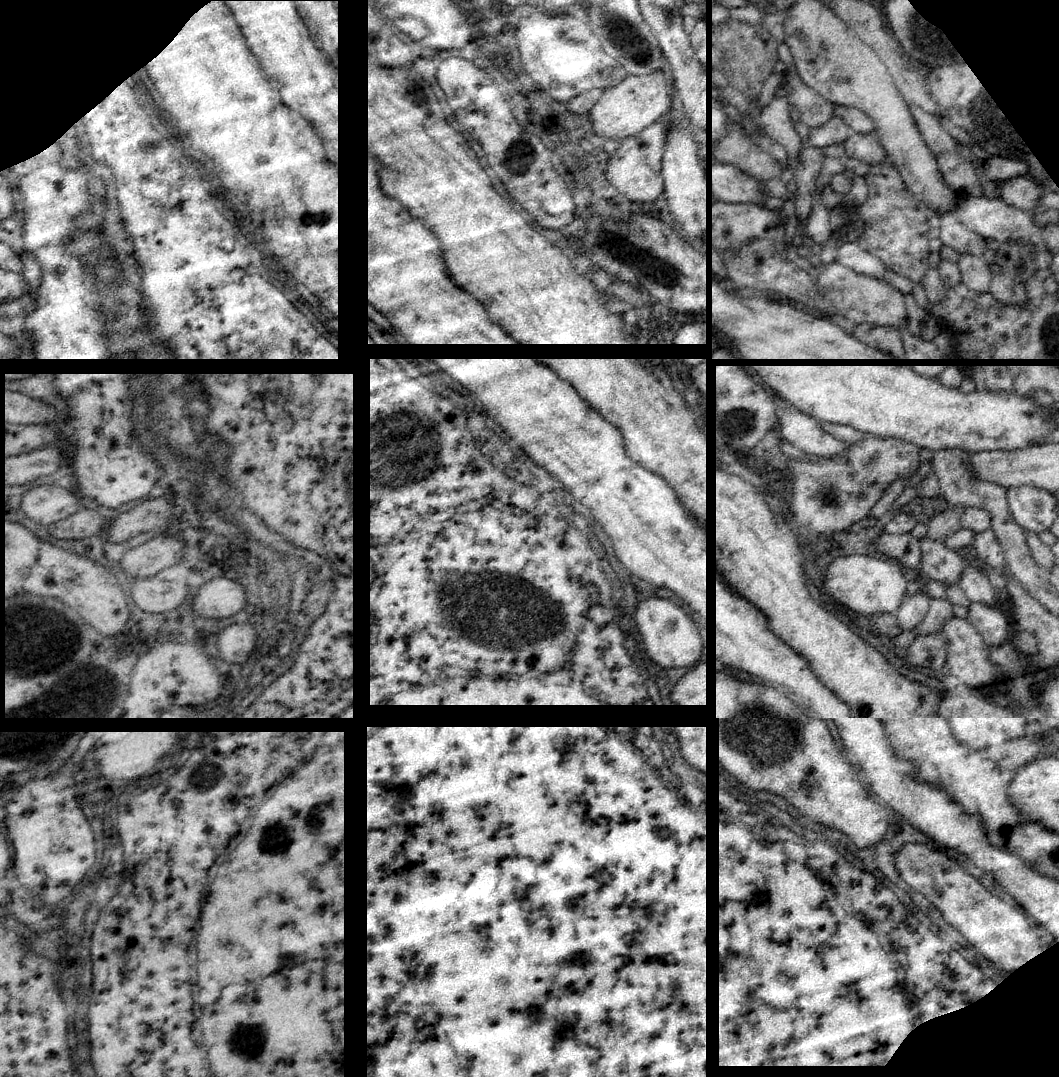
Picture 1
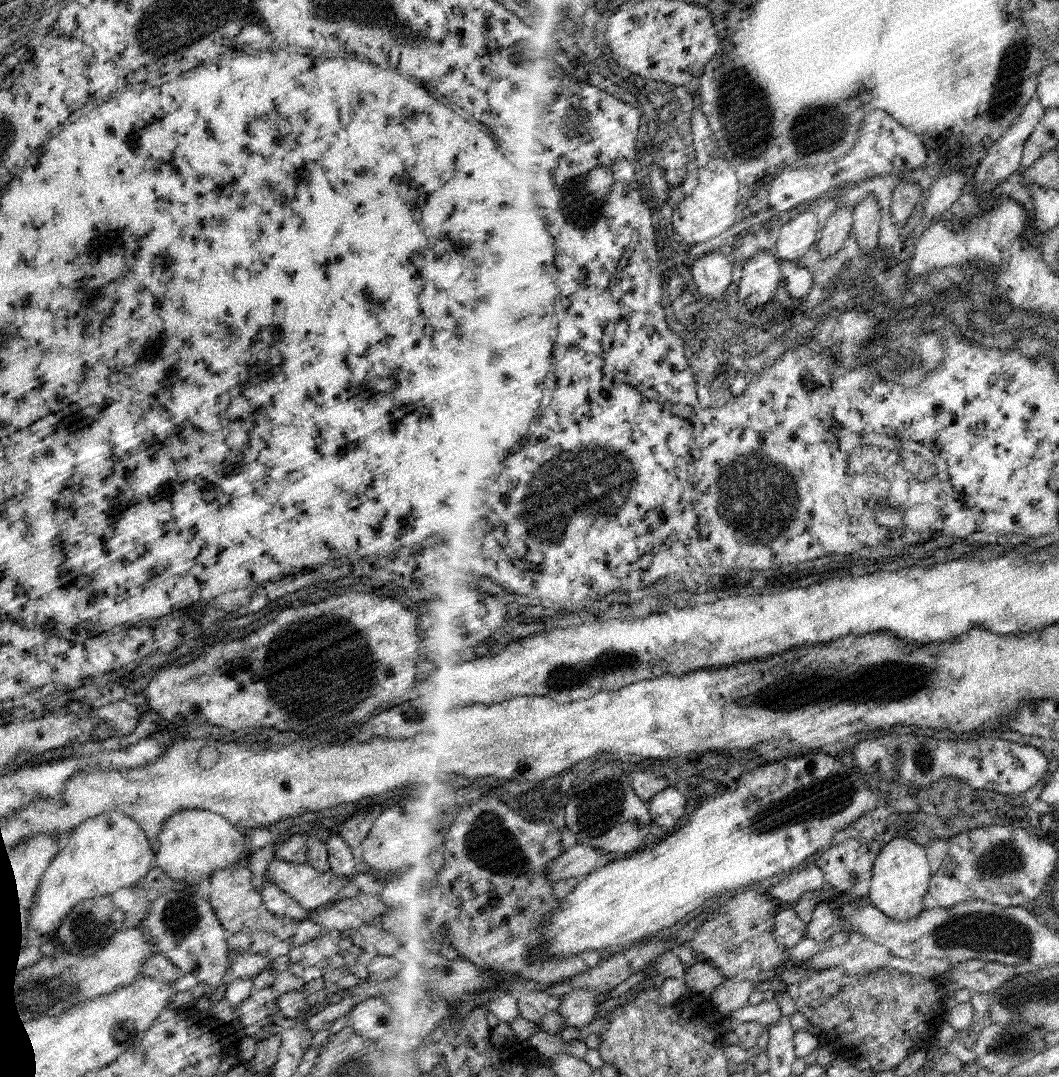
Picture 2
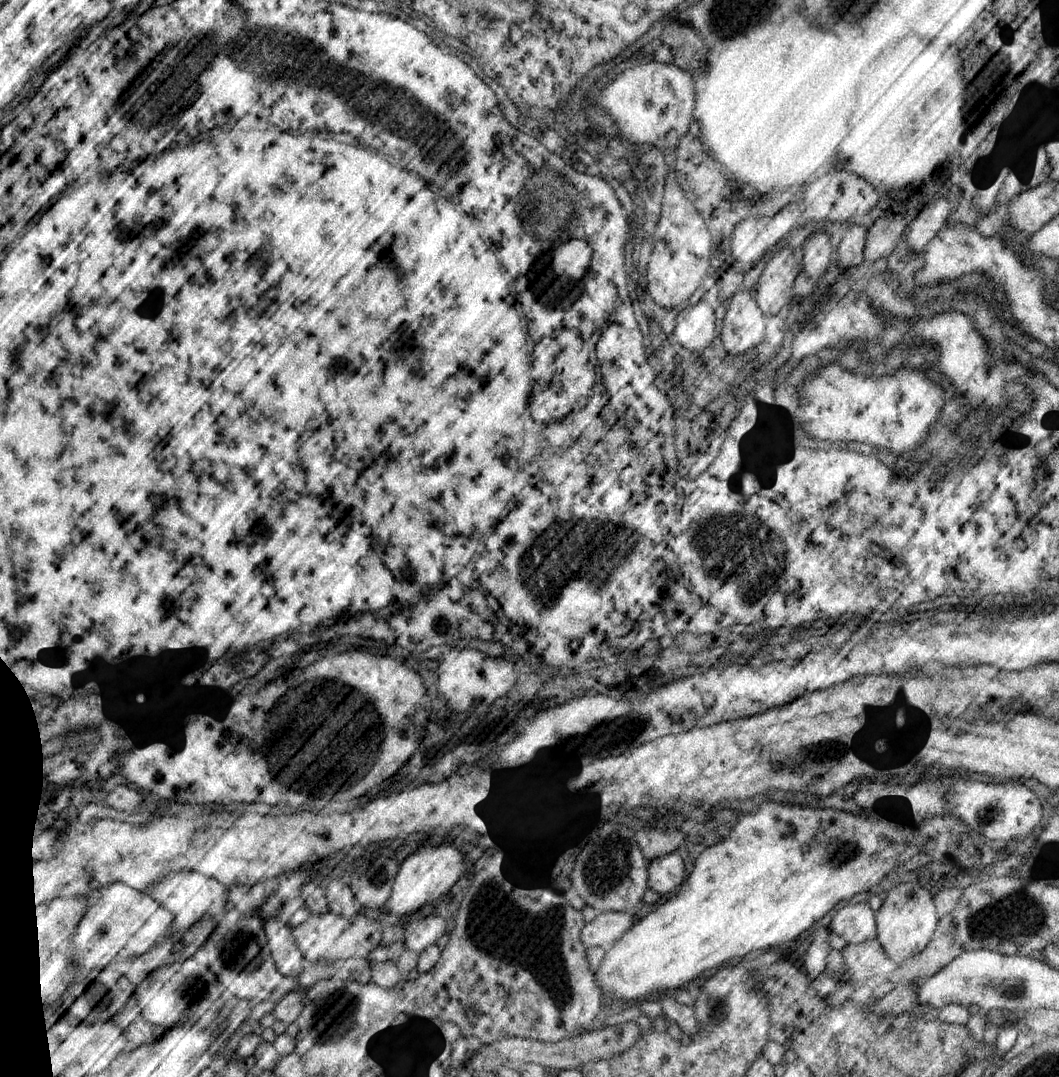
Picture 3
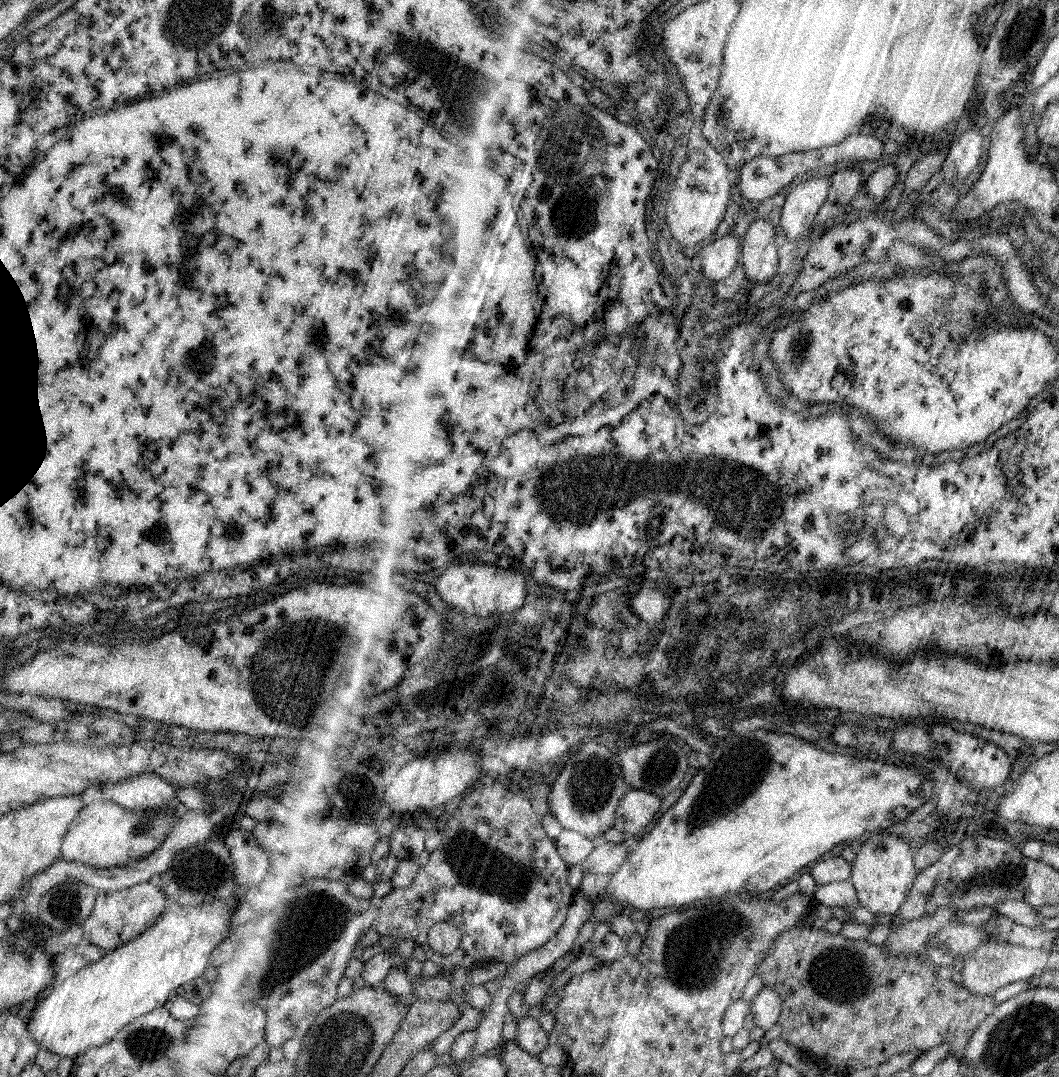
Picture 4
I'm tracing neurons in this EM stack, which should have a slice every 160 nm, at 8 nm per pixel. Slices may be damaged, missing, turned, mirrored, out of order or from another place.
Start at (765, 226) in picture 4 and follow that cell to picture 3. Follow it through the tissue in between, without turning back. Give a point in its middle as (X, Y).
(744, 325)

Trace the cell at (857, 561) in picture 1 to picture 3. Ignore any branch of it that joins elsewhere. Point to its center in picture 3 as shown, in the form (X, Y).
(430, 871)

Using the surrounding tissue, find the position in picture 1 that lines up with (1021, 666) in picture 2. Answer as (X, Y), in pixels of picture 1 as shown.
(375, 140)

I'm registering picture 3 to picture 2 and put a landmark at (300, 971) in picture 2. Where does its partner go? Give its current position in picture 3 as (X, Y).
(313, 1041)

